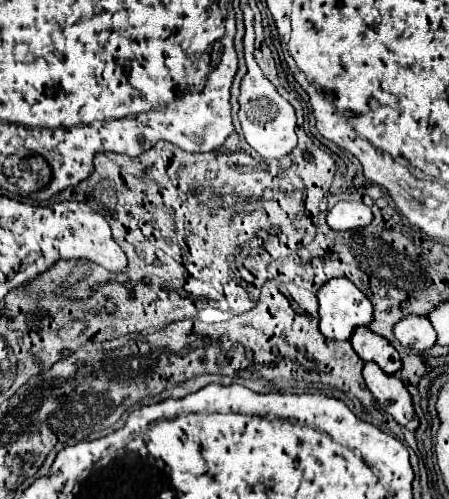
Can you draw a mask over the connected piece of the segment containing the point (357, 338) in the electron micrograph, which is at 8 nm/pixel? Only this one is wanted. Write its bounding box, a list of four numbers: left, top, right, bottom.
[350,327,400,375]

